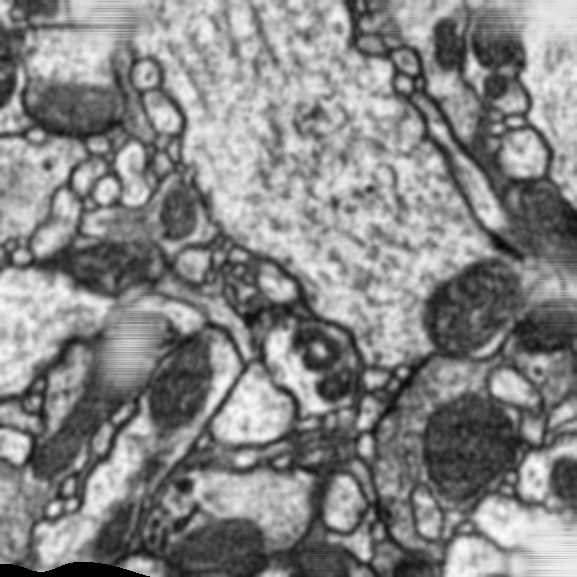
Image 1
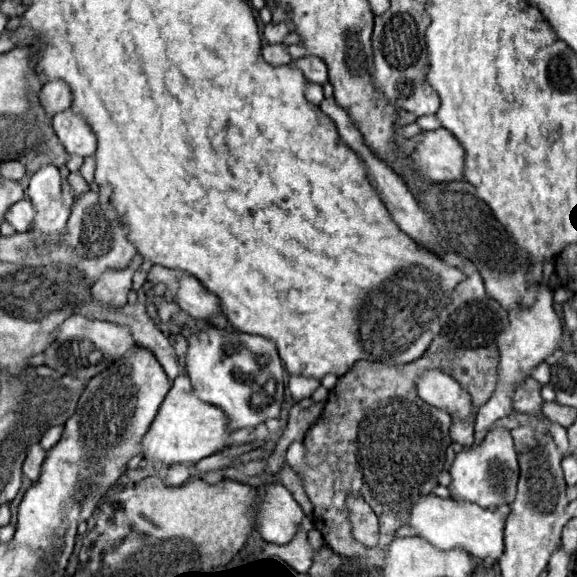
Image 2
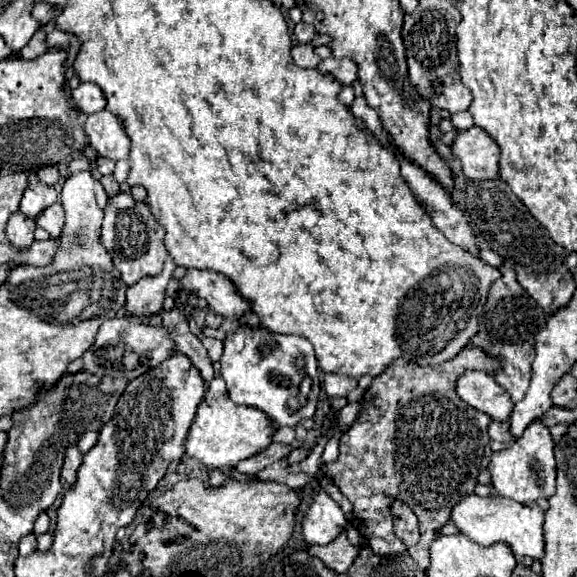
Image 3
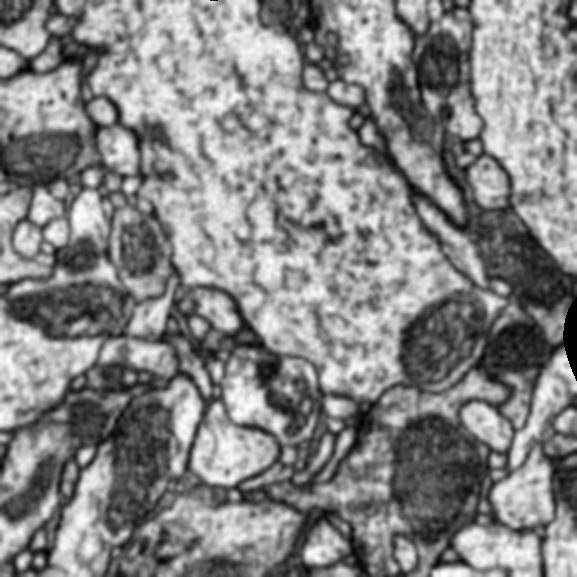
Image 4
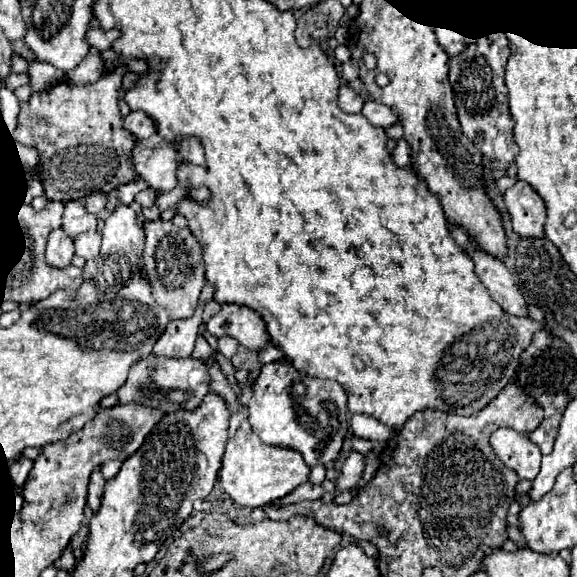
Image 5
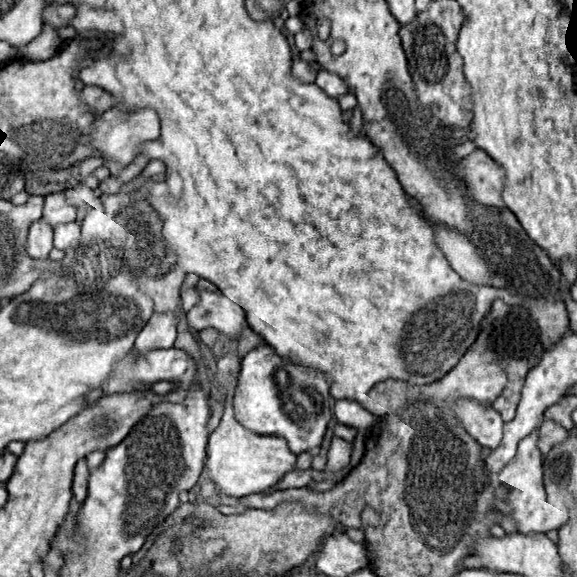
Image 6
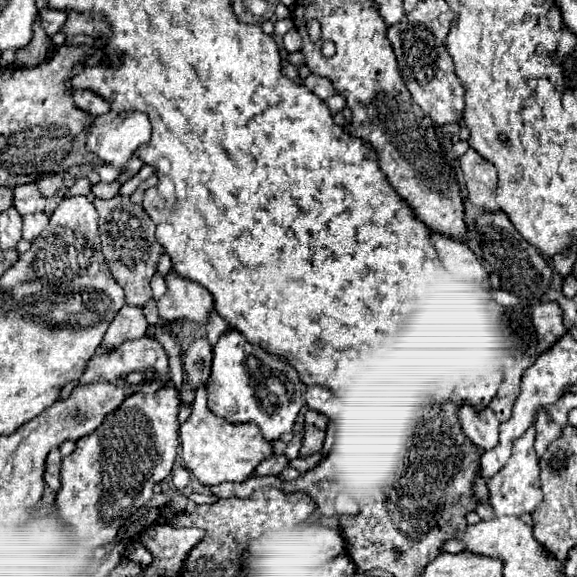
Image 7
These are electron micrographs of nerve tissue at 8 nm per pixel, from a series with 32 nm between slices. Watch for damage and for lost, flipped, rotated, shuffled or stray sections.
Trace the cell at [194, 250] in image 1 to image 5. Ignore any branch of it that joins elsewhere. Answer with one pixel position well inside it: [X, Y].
[179, 339]

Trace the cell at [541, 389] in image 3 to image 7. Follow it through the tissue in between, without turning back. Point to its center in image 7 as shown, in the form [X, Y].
[567, 362]

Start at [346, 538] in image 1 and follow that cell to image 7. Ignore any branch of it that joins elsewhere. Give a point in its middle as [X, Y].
[336, 575]

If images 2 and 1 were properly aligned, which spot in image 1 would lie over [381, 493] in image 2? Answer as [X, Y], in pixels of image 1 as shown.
[447, 488]

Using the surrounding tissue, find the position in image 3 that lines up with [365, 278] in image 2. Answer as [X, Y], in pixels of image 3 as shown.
[399, 277]

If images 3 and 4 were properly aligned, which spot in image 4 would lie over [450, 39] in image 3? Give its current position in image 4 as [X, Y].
[461, 66]

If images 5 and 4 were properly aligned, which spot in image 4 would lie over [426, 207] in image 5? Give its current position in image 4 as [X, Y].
[393, 184]

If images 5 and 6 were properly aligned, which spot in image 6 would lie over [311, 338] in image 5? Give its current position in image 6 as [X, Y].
[270, 310]

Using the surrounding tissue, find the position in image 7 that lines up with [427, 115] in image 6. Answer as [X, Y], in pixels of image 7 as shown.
[417, 116]

